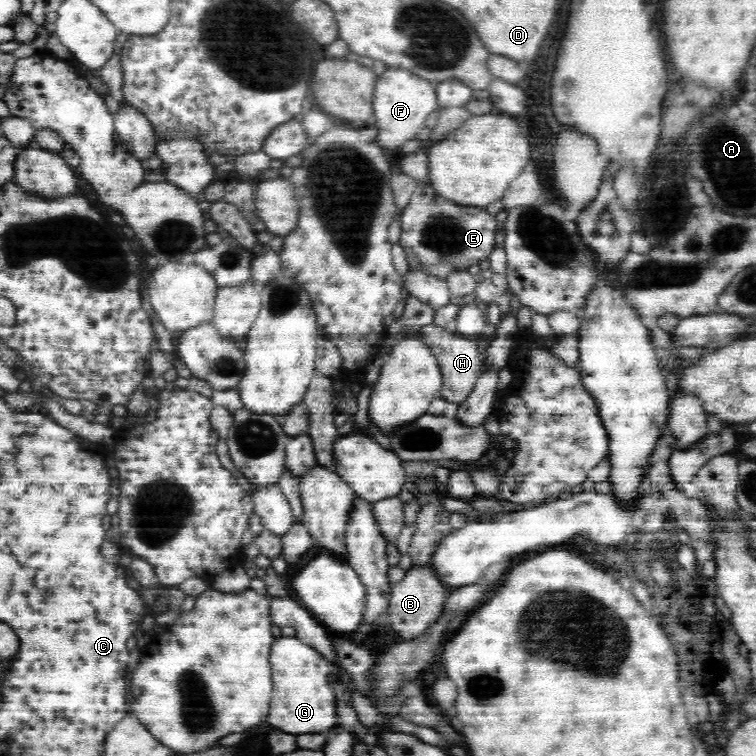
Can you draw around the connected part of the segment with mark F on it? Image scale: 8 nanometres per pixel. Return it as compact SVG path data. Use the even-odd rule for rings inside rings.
M388 68L384 74L380 74L375 82L373 92L373 114L376 116L375 128L378 129L376 142L382 150L396 150L410 139L414 139L420 129L424 128L426 118L430 112L438 110L438 95L436 95L435 83L414 74L414 71L402 70L402 68Z

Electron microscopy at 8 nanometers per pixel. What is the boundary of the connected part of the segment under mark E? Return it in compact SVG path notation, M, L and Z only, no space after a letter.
M420 181L408 206L399 212L402 232L399 244L404 249L410 270L417 270L445 279L454 271L463 271L472 264L478 264L481 260L488 258L490 252L494 250L496 242L497 222L493 215L490 215L482 208L474 206L462 206L451 200L446 200L435 193L427 181Z

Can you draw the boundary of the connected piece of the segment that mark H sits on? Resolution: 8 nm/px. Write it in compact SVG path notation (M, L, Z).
M432 324L419 328L418 331L412 330L410 334L404 334L403 338L406 338L406 335L414 335L417 340L422 340L434 352L443 377L443 386L438 396L446 402L456 404L464 402L474 390L478 378L486 370L484 365L486 354L478 348L477 337L466 337L455 333L452 328L443 329Z

